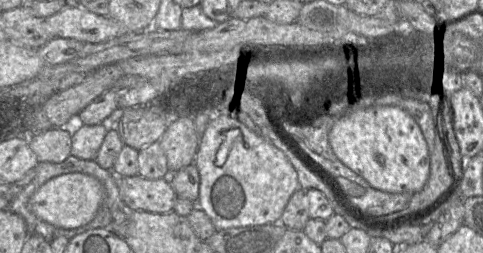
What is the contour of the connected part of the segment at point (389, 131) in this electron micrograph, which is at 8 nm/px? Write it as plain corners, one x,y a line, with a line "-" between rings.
400,107
354,108
334,123
328,139
338,159
375,189
390,193
416,193
423,189
429,178
427,142
414,118

